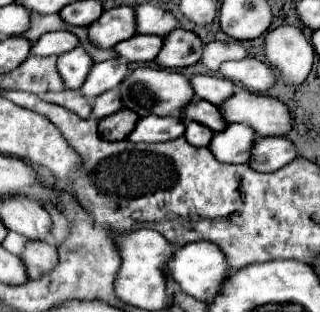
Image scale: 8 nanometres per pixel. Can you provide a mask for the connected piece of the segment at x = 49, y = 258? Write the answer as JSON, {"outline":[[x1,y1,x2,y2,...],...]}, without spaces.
{"outline":[[28,241,22,261,26,263,26,271,30,279,38,279,50,273,58,265,58,251,54,245,44,241]]}

